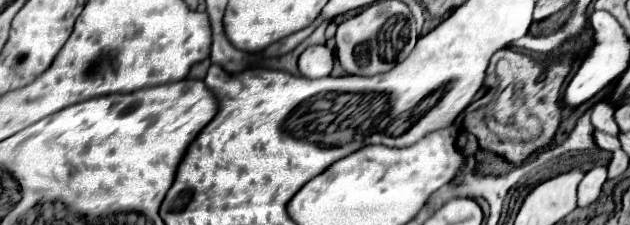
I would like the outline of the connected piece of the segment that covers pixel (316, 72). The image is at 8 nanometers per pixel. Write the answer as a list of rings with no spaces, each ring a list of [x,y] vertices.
[[[324,44],[308,46],[298,58],[300,74],[306,78],[324,78],[332,72],[332,66],[334,66],[334,54]]]

